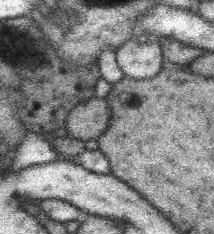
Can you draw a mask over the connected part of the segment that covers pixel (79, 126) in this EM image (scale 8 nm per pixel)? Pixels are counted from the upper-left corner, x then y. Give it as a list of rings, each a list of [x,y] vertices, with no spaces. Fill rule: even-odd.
[[[91,97],[76,104],[66,115],[67,136],[81,141],[97,140],[110,122],[110,108],[103,98]]]

